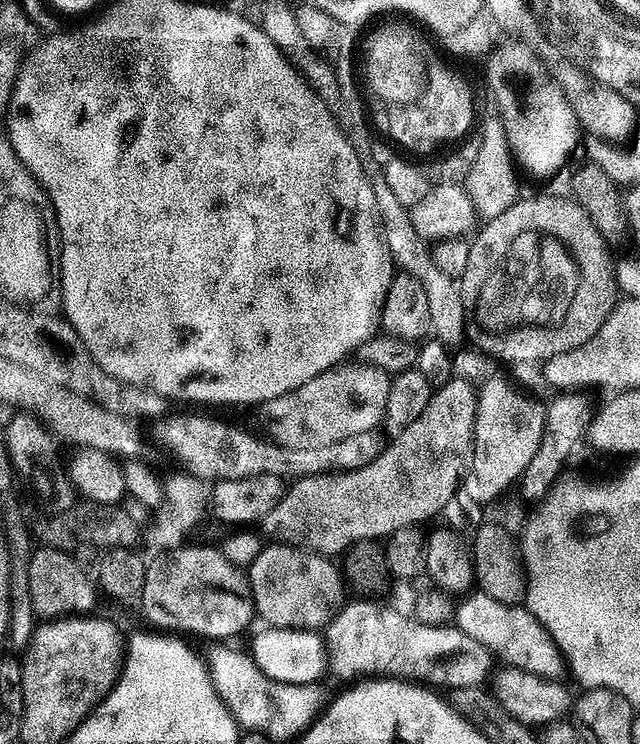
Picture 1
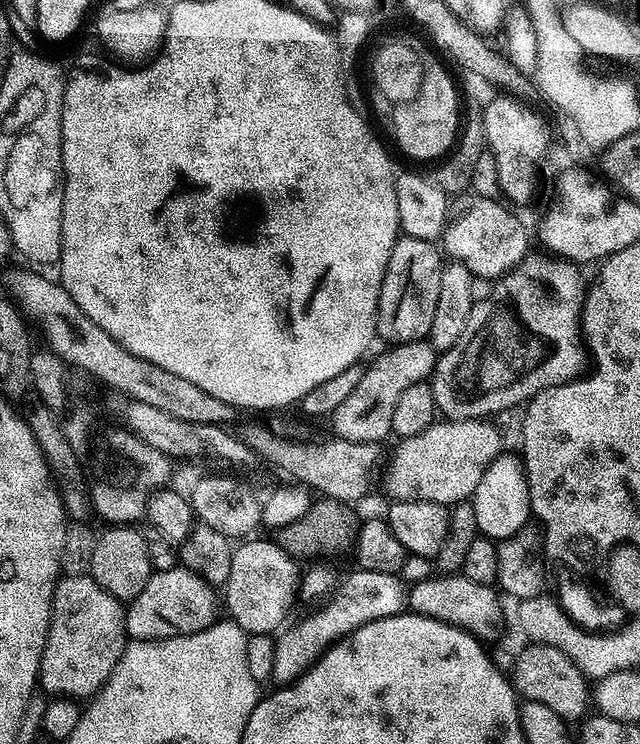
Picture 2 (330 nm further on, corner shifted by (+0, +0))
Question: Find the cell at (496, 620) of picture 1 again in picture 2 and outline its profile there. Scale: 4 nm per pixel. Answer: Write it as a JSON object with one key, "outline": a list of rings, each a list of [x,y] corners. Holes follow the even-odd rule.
{"outline":[[[433,574],[424,581],[413,583],[406,592],[407,607],[415,615],[455,624],[484,642],[494,639],[500,632],[504,612],[500,609],[499,599],[501,597],[495,587],[470,582],[470,578],[462,574]]]}

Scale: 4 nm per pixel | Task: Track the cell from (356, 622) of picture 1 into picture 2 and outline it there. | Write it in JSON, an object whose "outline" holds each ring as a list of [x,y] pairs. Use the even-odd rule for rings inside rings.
{"outline":[[[529,643],[516,660],[514,687],[525,701],[545,703],[567,722],[580,722],[590,712],[590,680],[562,650],[545,644]]]}

